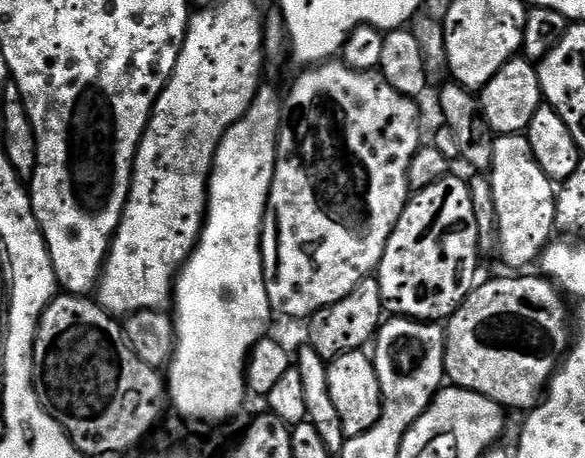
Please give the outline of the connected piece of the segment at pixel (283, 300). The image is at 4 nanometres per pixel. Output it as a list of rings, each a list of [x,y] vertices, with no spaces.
[[[328,61],[308,66],[295,79],[291,92],[281,103],[281,122],[279,125],[279,146],[275,149],[275,172],[269,193],[267,211],[263,214],[263,276],[265,293],[269,293],[272,312],[288,315],[291,319],[303,319],[317,314],[321,309],[349,297],[363,279],[368,278],[378,268],[385,253],[385,245],[401,217],[409,198],[407,174],[413,157],[418,153],[419,140],[419,103],[408,95],[397,93],[389,81],[378,70],[358,71],[342,61]]]

